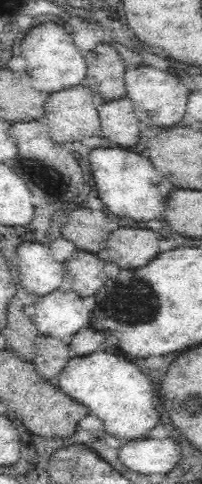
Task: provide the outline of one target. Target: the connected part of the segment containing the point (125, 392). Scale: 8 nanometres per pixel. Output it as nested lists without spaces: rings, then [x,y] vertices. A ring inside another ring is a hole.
[[[106,351],[71,358],[58,375],[59,388],[88,408],[104,423],[105,431],[123,441],[145,438],[160,420],[157,395],[148,376],[134,362]]]

